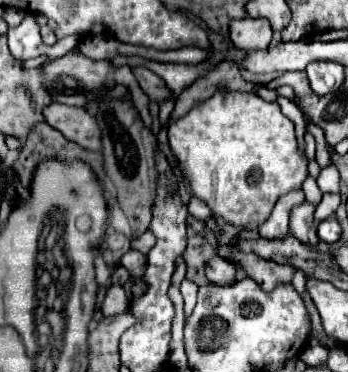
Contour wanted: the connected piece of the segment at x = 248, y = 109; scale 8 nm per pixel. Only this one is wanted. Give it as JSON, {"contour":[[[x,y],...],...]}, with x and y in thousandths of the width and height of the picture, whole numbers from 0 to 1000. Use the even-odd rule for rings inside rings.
{"contour":[[[615,253],[575,285],[557,285],[529,317],[489,333],[483,382],[517,435],[529,478],[540,484],[546,516],[598,548],[615,586],[638,586],[644,597],[695,608],[701,618],[736,624],[741,608],[770,591],[793,538],[810,522],[868,505],[868,489],[885,478],[885,425],[856,398],[845,333],[805,301],[793,274],[764,274],[736,253]]]}

